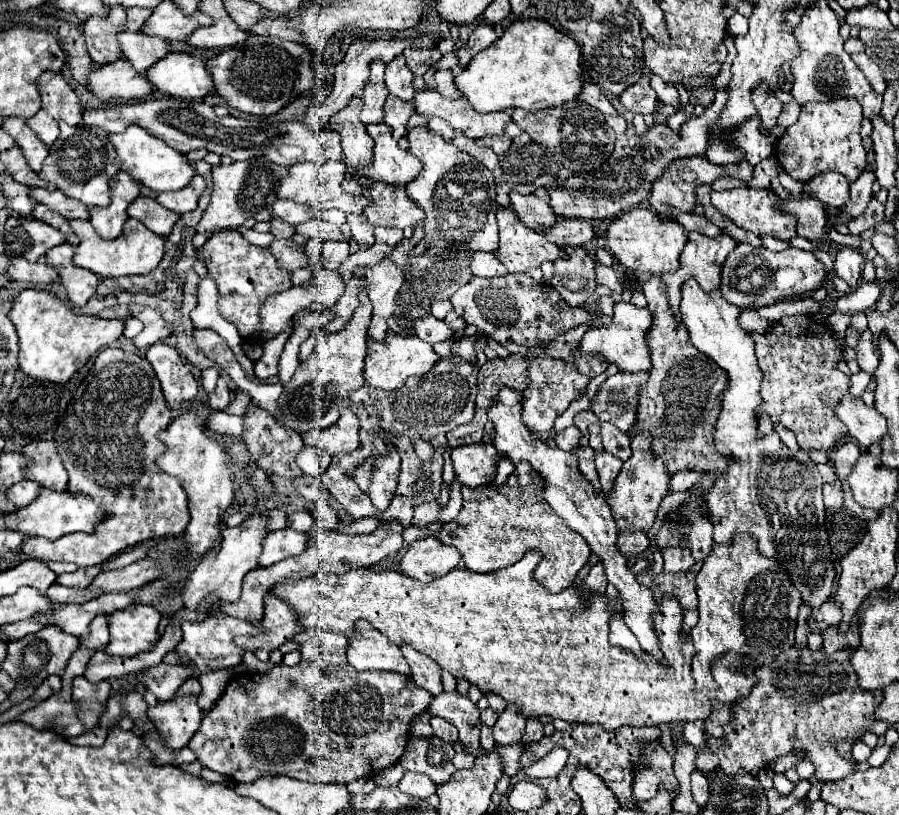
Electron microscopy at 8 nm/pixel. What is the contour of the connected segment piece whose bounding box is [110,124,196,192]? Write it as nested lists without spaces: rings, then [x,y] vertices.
[[[138,124],[128,126],[124,134],[110,134],[110,142],[112,142],[112,146],[114,146],[116,154],[118,154],[120,168],[124,172],[128,172],[136,182],[150,188],[152,192],[180,190],[180,188],[188,186],[190,180],[192,180],[192,174],[196,174],[196,170],[190,166],[190,162],[188,162],[188,158],[184,154],[176,152],[166,142],[154,138],[152,134],[148,134]]]

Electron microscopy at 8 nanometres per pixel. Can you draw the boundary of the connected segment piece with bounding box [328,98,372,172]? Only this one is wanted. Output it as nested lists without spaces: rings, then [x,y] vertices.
[[[352,98],[344,110],[330,118],[330,130],[340,134],[340,146],[344,150],[344,164],[348,170],[368,168],[372,164],[372,138],[366,134],[364,124],[360,122],[362,102]]]

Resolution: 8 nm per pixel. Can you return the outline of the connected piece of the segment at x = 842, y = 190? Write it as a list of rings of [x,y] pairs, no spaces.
[[[826,172],[826,174],[820,174],[820,176],[812,178],[810,182],[804,182],[802,194],[824,202],[824,206],[842,208],[848,202],[850,184],[840,174]]]

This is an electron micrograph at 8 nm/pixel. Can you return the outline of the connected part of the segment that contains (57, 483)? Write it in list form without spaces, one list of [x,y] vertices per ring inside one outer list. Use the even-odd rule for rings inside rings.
[[[32,440],[22,448],[24,458],[28,458],[28,470],[24,470],[26,480],[38,482],[42,488],[64,492],[68,486],[68,474],[60,462],[54,442]]]

